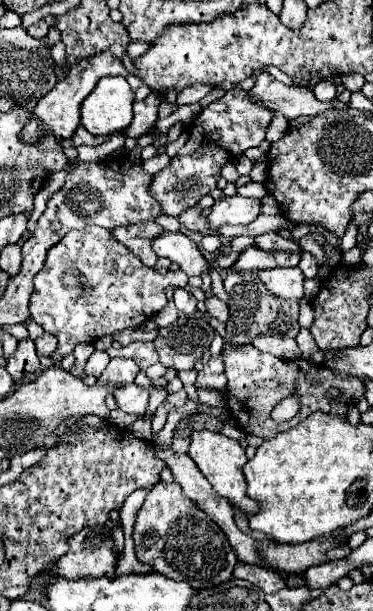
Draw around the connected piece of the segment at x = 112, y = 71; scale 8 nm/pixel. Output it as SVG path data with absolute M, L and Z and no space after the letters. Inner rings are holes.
M98 52L98 56L90 56L90 60L82 60L82 64L72 66L70 72L62 80L58 80L58 84L34 108L36 118L32 118L30 124L26 126L24 140L28 144L34 144L38 140L40 124L46 130L52 130L58 140L68 140L74 134L74 130L78 128L78 124L80 124L80 104L82 104L82 100L88 96L88 92L94 90L96 82L102 76L124 76L126 78L128 70L124 68L122 60L118 60L116 56L110 56L110 52Z

